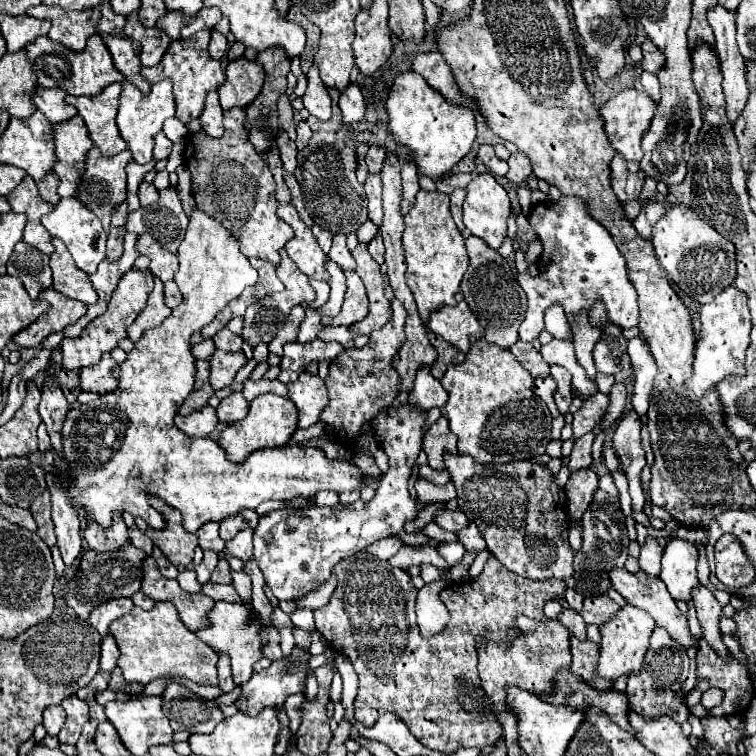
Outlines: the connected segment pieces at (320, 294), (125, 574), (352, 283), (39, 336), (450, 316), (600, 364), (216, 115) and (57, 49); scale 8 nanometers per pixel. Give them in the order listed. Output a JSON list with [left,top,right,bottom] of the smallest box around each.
[[309,280,329,308],[61,542,145,620],[323,270,369,326],[13,288,87,348],[427,294,483,352],[593,340,617,374],[199,90,223,138],[25,34,125,96]]

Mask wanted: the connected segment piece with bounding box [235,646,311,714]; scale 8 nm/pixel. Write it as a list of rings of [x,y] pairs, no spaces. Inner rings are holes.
[[[295,646],[293,652],[287,658],[273,660],[269,668],[253,674],[251,680],[241,686],[241,698],[235,704],[241,708],[241,712],[247,712],[247,714],[259,714],[263,708],[283,706],[287,696],[297,694],[297,692],[303,692],[303,688],[307,684],[307,676],[311,672],[309,658],[311,658],[311,652],[309,650]]]

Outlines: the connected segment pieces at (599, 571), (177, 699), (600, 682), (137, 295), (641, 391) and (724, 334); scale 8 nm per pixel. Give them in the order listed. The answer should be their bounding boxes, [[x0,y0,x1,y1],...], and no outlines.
[[575,488,629,596],[163,682,225,734],[571,636,611,688],[61,270,153,370],[627,334,657,414],[687,286,751,396]]

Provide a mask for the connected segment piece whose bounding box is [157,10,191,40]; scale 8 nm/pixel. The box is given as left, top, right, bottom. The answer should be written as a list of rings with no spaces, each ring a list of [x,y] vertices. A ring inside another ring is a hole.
[[[171,10],[157,22],[157,28],[167,32],[171,36],[171,40],[179,40],[179,32],[183,26],[189,24],[189,20],[191,20],[191,16],[181,14],[181,10]]]

